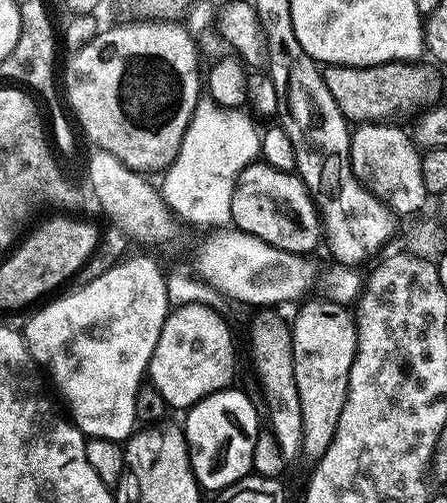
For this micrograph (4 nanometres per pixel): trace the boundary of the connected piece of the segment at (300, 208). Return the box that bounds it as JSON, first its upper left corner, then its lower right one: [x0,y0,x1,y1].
[231,161,323,255]

